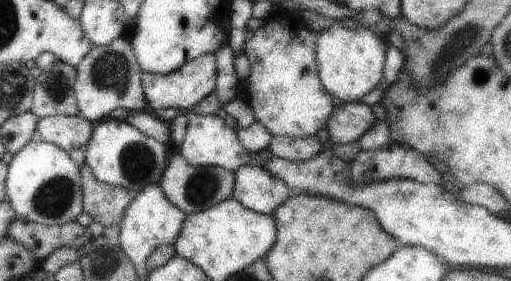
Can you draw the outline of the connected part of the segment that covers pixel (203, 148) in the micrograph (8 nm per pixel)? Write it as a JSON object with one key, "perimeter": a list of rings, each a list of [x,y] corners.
{"perimeter":[[[192,110],[185,111],[188,117],[188,129],[186,129],[183,142],[180,144],[180,153],[190,165],[198,167],[222,167],[230,171],[236,171],[239,167],[247,165],[252,155],[238,140],[237,129],[230,128],[222,117],[217,115],[200,115]]]}

